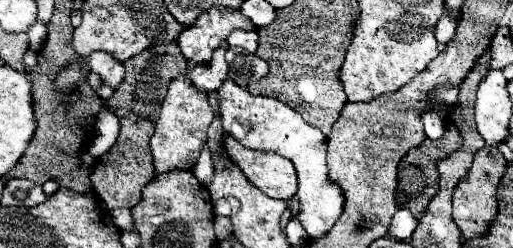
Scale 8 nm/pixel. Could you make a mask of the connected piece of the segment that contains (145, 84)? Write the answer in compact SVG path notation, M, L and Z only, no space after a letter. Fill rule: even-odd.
M165 42L153 44L141 54L123 62L125 66L125 84L119 84L115 94L107 100L107 104L117 112L121 122L121 134L113 148L97 158L91 170L91 184L97 194L103 198L109 210L113 208L133 208L141 198L141 188L155 178L153 158L149 150L149 140L153 136L155 118L161 110L161 102L167 94L169 82L187 70L187 62L181 56L179 44Z

